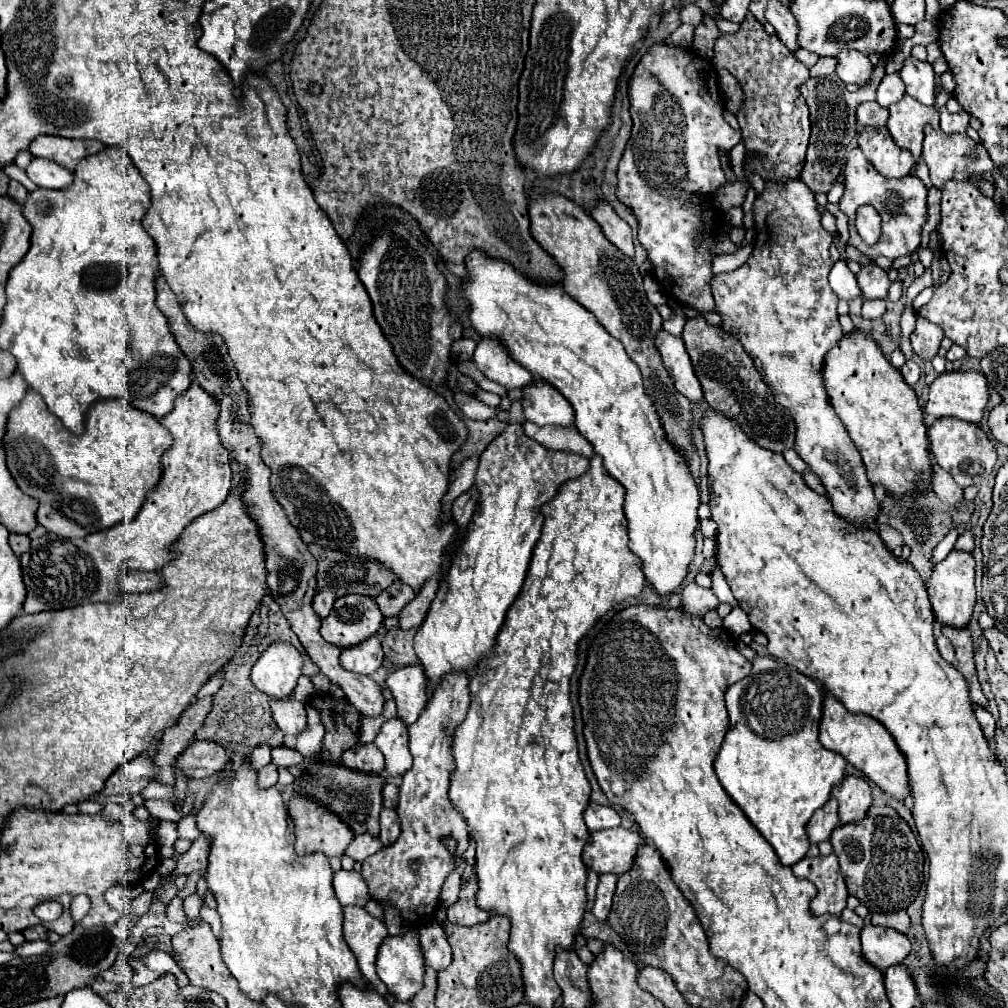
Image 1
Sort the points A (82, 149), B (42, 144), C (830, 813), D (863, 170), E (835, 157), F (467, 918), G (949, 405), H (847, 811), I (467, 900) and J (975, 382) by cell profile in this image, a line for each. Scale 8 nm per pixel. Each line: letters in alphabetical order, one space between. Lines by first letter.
A B
C
D
E
F I
G J
H

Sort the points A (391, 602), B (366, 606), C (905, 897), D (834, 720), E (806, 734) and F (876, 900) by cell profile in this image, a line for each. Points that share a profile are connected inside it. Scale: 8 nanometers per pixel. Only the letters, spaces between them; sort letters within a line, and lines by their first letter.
A
B
C F
D
E

